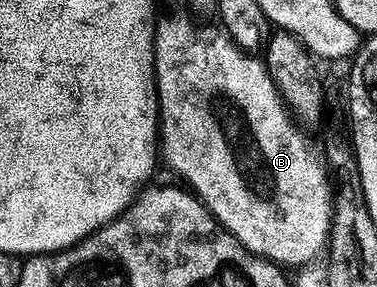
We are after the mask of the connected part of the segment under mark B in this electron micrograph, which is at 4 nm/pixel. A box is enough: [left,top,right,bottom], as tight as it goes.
[156,21,332,267]

